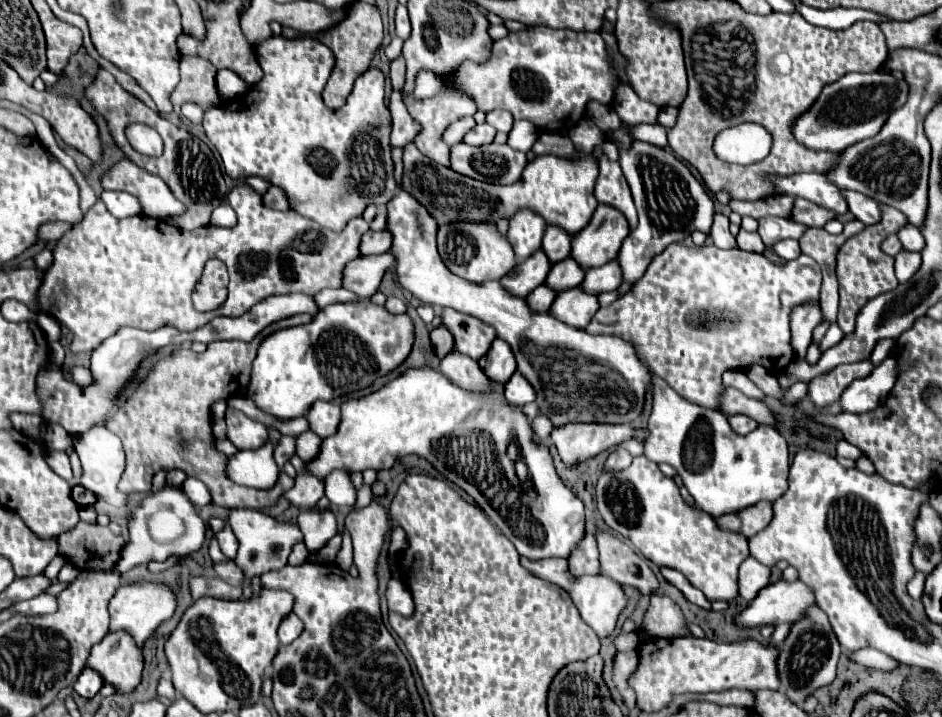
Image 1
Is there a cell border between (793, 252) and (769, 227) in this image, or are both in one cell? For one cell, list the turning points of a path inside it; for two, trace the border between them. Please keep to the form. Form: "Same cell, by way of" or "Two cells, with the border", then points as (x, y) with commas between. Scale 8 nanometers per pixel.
Two cells, with the border (787, 261), (786, 259), (779, 257), (775, 253), (773, 247), (780, 240), (783, 239), (799, 239)

